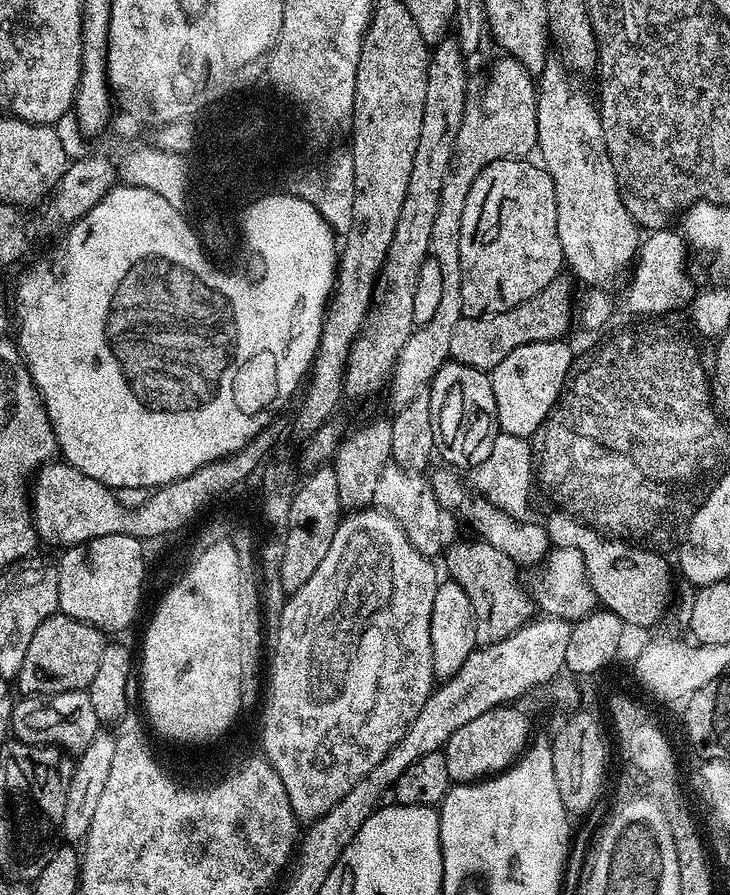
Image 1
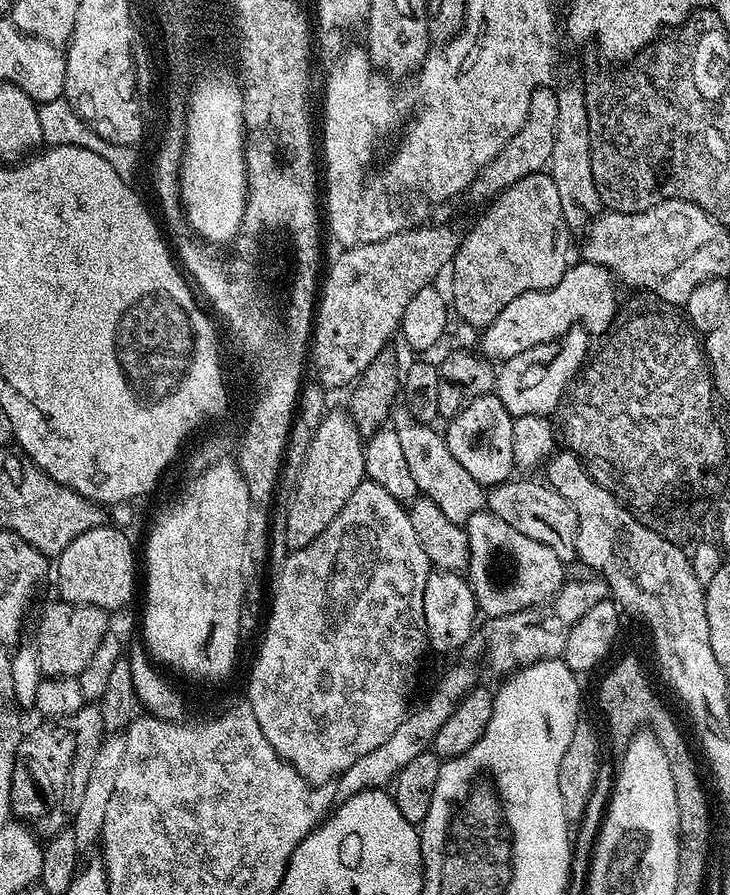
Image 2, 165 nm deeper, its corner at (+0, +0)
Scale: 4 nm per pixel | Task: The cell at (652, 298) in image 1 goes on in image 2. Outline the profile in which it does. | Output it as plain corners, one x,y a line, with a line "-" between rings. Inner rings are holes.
579,263
567,268
554,286
546,290
530,290
507,304
502,314
483,329
479,351
489,361
503,362
534,346
552,342
552,336
563,332
564,328
579,325
587,325
593,331
604,328
611,320
613,303
618,299
617,281
602,264

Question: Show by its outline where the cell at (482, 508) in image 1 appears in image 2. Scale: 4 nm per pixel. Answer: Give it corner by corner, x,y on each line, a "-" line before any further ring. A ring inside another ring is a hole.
403,404
395,405
390,415
390,426
398,434
398,442
401,443
402,454
413,475
417,491
428,498
440,510
446,518
450,518
456,524
467,525
468,519
475,512
485,511
486,488
479,484
474,478
470,478
458,460
450,453
447,439
435,427
423,424
420,420
414,419
407,407

